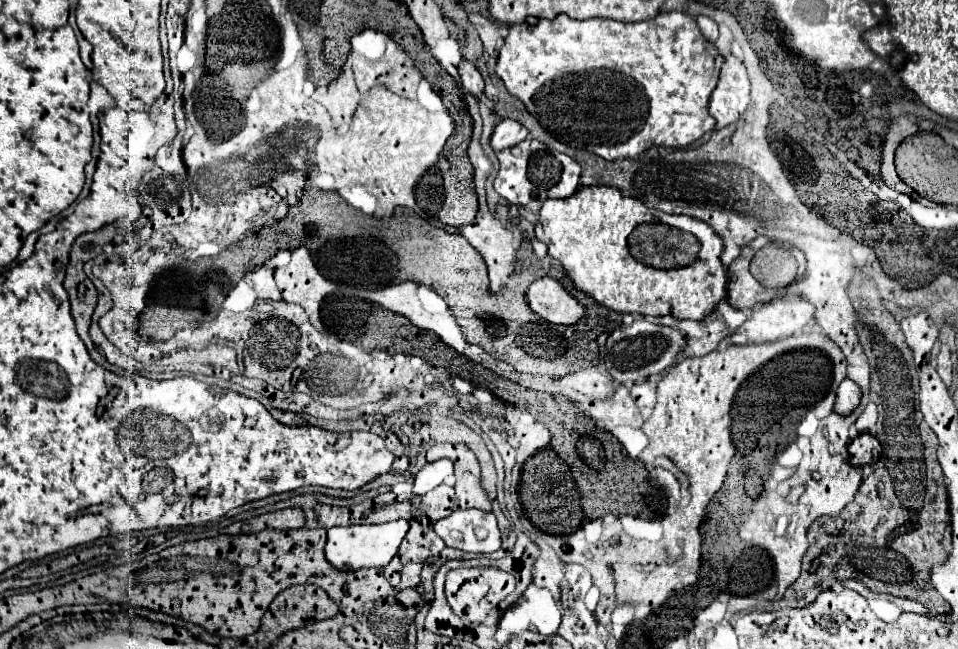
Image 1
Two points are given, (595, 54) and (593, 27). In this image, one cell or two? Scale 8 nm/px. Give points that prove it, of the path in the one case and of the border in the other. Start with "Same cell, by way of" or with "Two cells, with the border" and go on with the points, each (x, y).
Same cell, by way of (585, 41)

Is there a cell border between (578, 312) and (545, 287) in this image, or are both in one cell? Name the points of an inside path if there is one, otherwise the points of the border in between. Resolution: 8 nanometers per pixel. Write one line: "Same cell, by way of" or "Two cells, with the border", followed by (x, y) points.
Same cell, by way of (562, 296)

